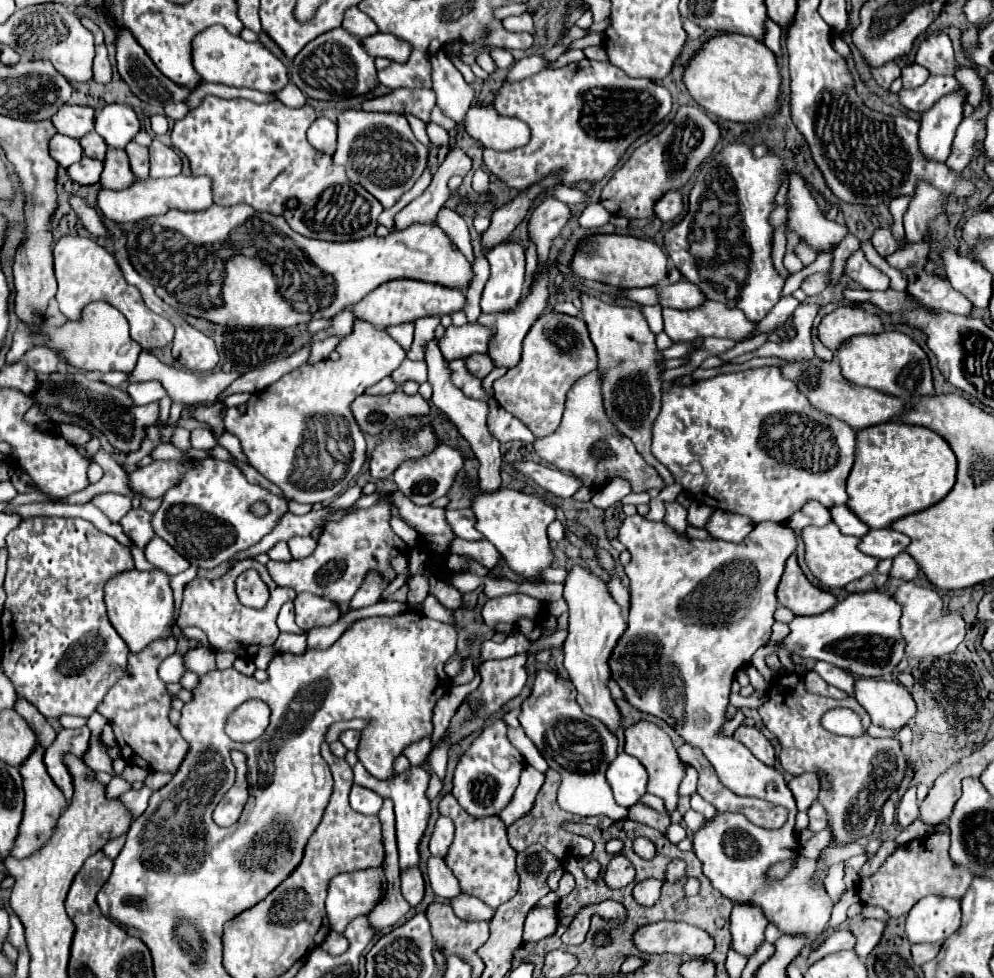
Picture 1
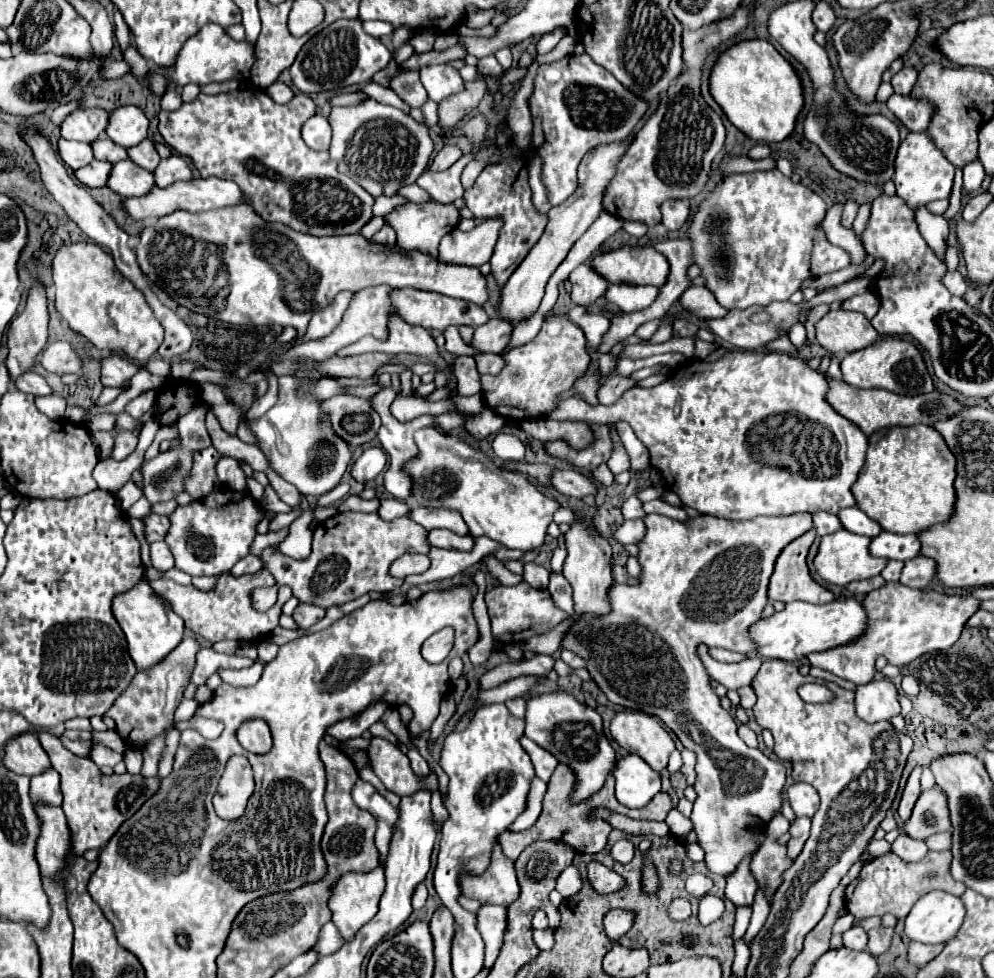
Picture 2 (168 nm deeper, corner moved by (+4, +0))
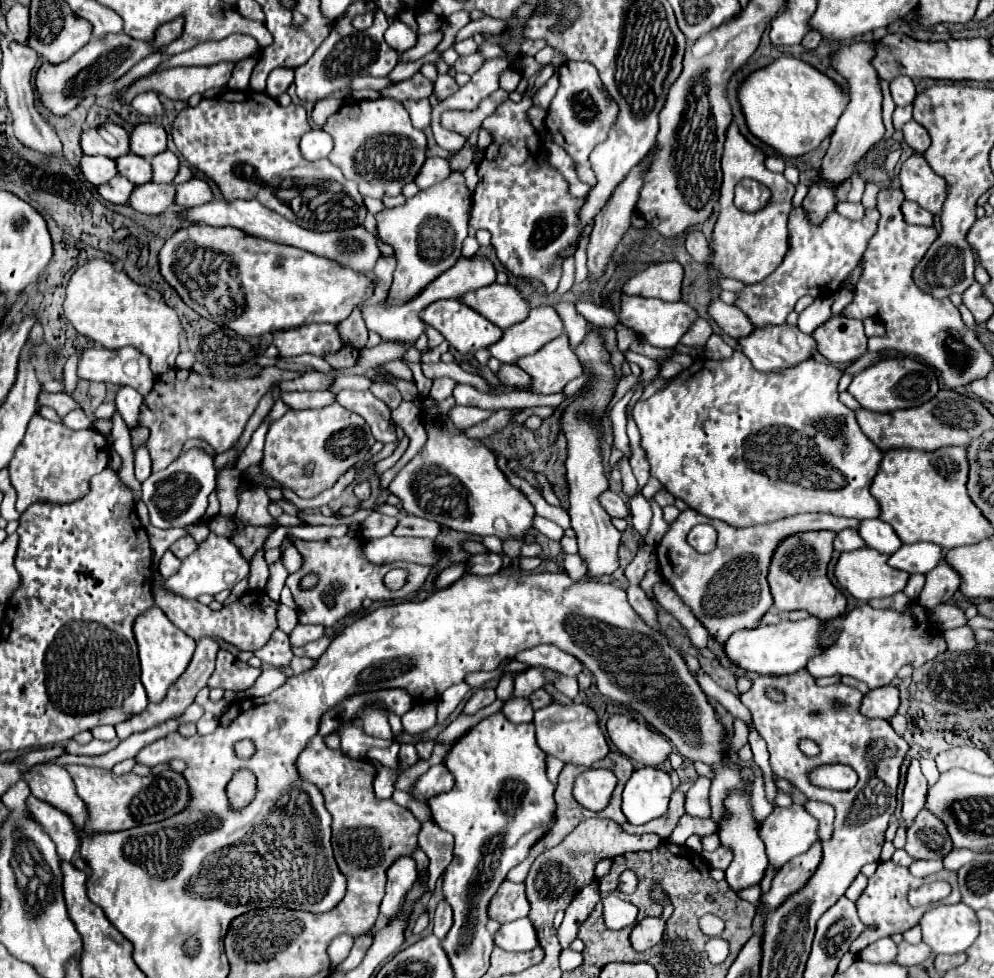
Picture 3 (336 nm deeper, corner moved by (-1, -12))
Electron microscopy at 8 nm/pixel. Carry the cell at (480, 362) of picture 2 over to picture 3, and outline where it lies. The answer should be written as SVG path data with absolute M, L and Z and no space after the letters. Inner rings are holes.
M503 364L495 376L499 378L499 382L503 386L521 386L521 388L527 388L527 384L529 384L527 372L523 372L515 364Z

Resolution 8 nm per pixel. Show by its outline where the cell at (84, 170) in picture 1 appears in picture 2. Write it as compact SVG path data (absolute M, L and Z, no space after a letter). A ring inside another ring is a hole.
M94 160L94 164L88 164L80 170L76 170L76 178L88 188L102 188L102 186L106 186L110 170L112 170L110 162Z

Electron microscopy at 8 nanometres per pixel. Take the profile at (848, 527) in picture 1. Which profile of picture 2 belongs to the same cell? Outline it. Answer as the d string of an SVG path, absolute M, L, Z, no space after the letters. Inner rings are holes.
M852 506L852 508L844 508L842 512L838 512L838 518L842 522L842 526L848 530L848 532L854 532L854 534L862 534L862 536L878 536L882 532L882 526L872 520L870 516L866 516L858 506Z

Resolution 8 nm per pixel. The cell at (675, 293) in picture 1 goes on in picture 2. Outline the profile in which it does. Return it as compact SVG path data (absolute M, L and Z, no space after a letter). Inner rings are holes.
M690 286L690 288L682 294L680 302L682 302L682 306L684 306L688 312L692 312L692 314L696 314L698 318L704 318L704 320L722 318L722 316L726 316L726 312L728 312L726 308L722 308L722 306L716 302L714 294L712 294L708 288L704 288L704 286Z

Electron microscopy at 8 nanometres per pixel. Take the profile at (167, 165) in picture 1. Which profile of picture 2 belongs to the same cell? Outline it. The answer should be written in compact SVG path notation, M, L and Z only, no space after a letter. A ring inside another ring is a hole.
M176 154L170 156L168 160L162 160L158 164L154 176L156 176L156 184L162 188L166 188L178 180L192 180L194 178L190 166L184 162L184 158L180 158Z

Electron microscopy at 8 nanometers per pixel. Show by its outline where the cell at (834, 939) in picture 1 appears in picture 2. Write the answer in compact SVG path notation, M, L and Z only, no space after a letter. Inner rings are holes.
M850 928L844 936L842 936L842 942L846 948L852 948L852 950L866 950L866 944L868 944L868 932L864 928Z

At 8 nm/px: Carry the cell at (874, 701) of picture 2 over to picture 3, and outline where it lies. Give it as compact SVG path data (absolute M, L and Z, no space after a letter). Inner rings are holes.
M889 684L877 690L869 690L863 696L861 714L867 718L889 720L897 714L897 708L899 708L899 690Z

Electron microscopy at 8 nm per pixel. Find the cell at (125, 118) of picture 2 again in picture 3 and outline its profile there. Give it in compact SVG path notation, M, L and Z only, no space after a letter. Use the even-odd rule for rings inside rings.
M141 122L129 134L131 152L141 158L151 158L167 148L167 132L159 122Z

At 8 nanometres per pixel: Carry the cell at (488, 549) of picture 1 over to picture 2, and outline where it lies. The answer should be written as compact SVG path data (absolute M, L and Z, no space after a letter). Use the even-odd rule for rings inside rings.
M430 530L426 536L432 548L448 548L448 550L472 550L474 538L458 536L450 530Z

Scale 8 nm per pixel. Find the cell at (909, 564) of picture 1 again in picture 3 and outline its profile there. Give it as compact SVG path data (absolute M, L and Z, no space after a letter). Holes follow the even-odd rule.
M939 562L931 572L925 574L925 586L923 586L917 602L923 608L931 610L937 604L947 602L947 588L949 588L949 598L951 598L959 588L959 574L951 566Z

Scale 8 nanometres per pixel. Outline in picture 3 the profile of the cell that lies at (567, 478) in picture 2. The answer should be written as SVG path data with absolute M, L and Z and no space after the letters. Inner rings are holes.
M605 490L599 496L599 504L607 510L609 516L615 516L615 518L625 518L627 516L627 504L617 494L613 494L611 490Z

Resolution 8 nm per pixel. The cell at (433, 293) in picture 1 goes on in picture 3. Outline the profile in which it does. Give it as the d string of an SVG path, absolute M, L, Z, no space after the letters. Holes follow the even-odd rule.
M437 300L433 304L429 304L427 308L421 310L421 320L427 326L433 326L437 332L443 334L443 338L459 352L467 354L467 352L475 352L479 348L487 348L491 344L495 344L495 340L499 340L503 336L503 332L491 324L487 318L479 316L479 312L467 308L465 304L457 302L457 300Z

